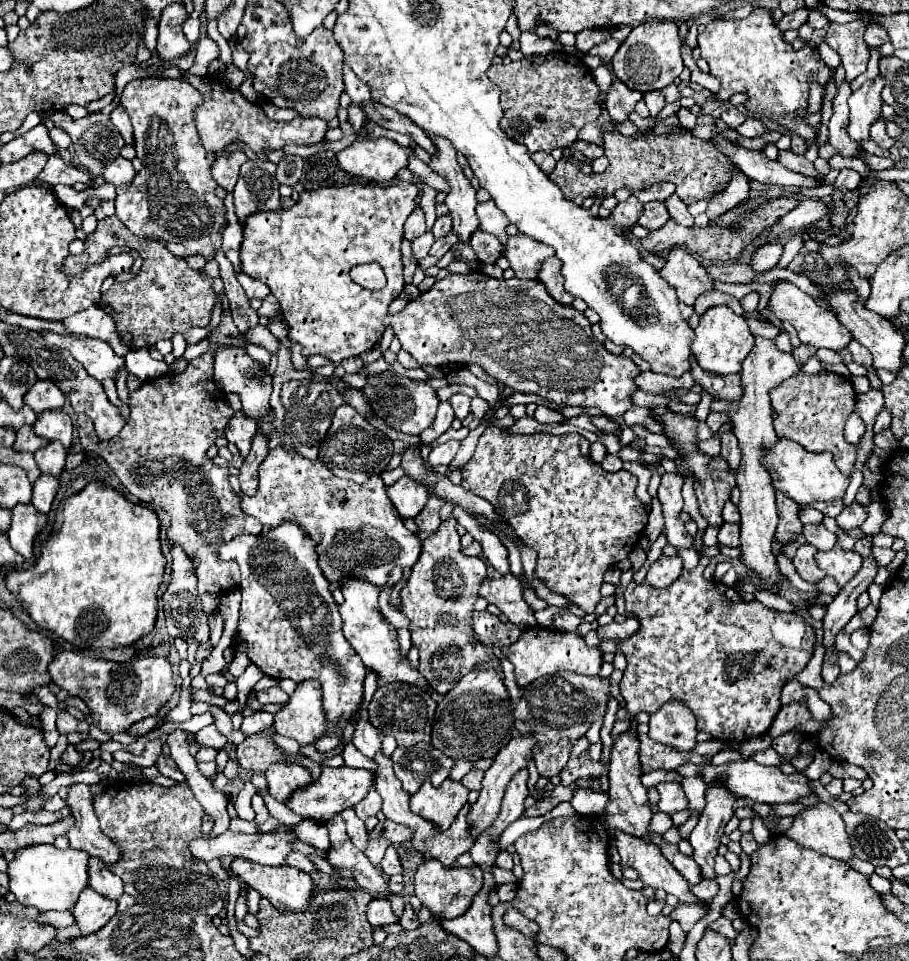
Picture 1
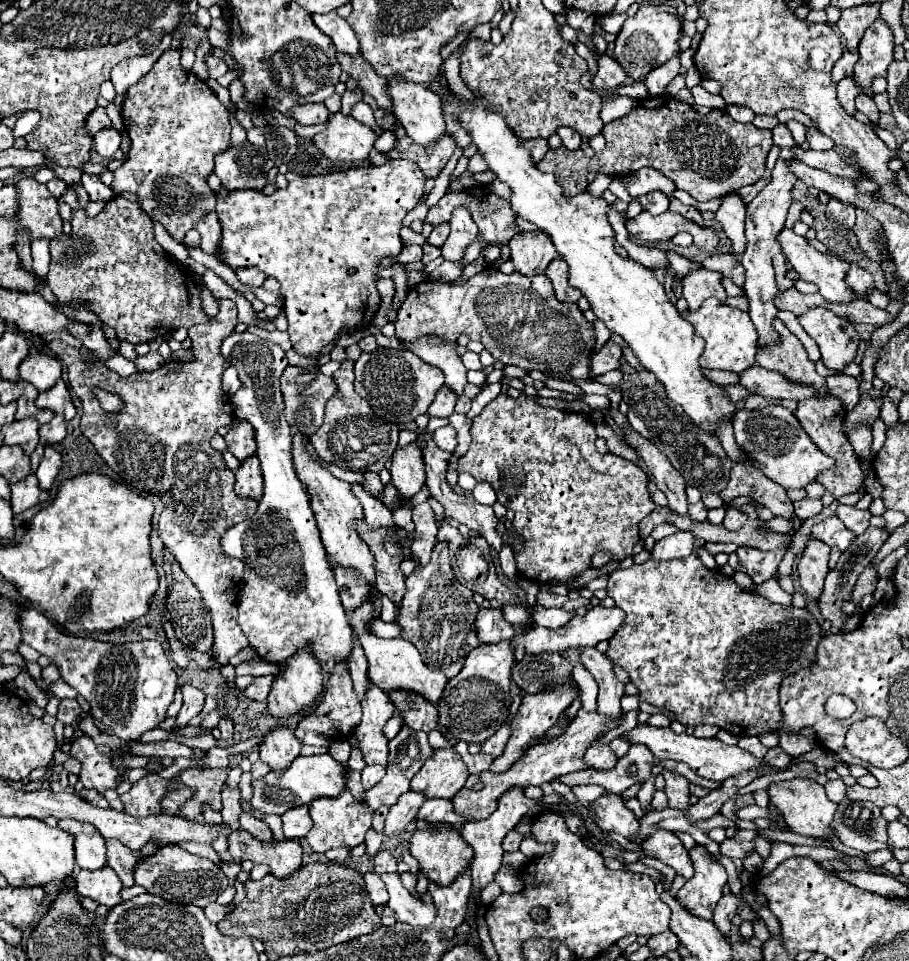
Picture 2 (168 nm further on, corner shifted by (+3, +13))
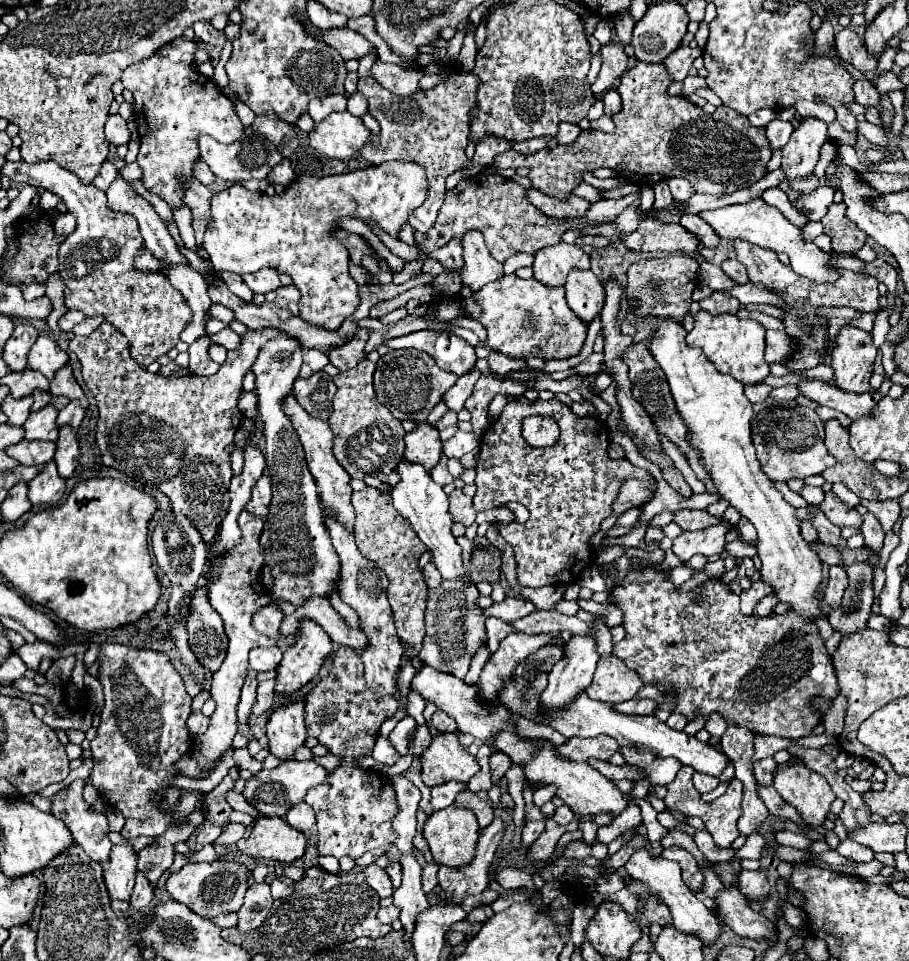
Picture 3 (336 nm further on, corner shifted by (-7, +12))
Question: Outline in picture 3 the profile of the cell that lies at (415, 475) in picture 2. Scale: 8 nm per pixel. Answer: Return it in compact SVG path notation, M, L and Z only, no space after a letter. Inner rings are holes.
M419 423L411 433L405 433L405 457L429 471L439 463L441 447L439 431L433 425Z

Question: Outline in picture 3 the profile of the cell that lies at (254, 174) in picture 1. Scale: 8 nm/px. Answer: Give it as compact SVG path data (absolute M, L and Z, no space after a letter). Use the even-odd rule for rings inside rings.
M199 135L199 153L201 153L201 161L209 165L215 177L231 181L231 183L247 181L247 179L265 179L267 173L273 169L273 165L277 165L283 159L283 155L277 151L273 143L269 143L265 137L255 137L255 135L243 137L231 145L223 145L215 141L213 137Z

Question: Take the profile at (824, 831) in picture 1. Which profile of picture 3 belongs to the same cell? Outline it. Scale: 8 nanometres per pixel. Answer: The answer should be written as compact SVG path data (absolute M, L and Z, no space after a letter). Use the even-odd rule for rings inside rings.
M801 763L777 765L773 787L777 793L793 805L803 817L805 825L823 825L829 813L829 805L835 801L827 779Z

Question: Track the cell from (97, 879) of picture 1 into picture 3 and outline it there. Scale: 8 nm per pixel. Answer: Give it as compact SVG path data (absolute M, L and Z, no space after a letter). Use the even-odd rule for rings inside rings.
M83 779L73 781L67 791L63 791L63 801L51 797L51 813L67 825L75 843L81 845L91 859L105 863L113 845L107 837L109 825L103 813L83 801L83 785Z

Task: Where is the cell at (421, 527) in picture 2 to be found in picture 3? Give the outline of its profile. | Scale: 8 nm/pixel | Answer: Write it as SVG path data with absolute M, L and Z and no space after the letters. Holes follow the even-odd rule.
M433 561L425 565L423 575L425 575L425 583L427 583L427 587L429 587L429 589L437 589L437 587L441 585L441 581L443 581L443 579L439 577L439 571L435 569L435 563L433 563Z

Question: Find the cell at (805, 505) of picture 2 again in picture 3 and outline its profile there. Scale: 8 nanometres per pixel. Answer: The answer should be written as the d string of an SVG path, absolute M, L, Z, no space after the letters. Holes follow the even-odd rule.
M803 485L803 489L799 491L801 493L801 497L807 501L807 503L811 503L811 505L821 505L821 501L823 501L823 491L821 491L821 487L811 487L811 485Z

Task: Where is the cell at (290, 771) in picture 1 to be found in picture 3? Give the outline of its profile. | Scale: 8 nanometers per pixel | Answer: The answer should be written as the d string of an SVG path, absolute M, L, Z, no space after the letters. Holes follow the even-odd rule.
M293 701L289 705L277 707L269 721L267 721L267 737L269 737L269 751L279 759L291 759L295 749L303 745L307 731L305 731L305 703Z

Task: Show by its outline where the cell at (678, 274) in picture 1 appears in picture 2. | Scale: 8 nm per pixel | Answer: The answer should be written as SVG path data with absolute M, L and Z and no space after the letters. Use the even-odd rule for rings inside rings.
M697 268L691 270L687 276L683 276L683 298L689 304L689 310L697 310L703 300L715 296L721 302L725 302L727 294L721 284L721 274L707 270L707 268Z

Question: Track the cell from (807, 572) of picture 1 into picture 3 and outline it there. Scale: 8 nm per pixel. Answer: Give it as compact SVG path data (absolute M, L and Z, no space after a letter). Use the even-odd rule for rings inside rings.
M833 565L829 567L829 583L825 591L825 601L831 609L841 609L841 597L847 589L847 573L843 567Z

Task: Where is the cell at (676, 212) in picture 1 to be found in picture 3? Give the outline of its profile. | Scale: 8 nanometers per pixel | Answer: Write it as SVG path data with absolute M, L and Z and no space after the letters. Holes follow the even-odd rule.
M685 215L679 221L689 233L693 233L699 239L699 247L707 247L707 249L715 249L719 245L719 237L717 233L703 221L699 219L699 215Z

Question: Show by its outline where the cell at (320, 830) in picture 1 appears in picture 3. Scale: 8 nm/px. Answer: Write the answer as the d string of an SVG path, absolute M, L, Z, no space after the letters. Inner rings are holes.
M299 801L299 805L293 805L287 811L285 819L289 821L291 827L295 827L295 829L299 829L303 833L311 831L313 825L315 825L315 813L313 813L313 809L305 801Z

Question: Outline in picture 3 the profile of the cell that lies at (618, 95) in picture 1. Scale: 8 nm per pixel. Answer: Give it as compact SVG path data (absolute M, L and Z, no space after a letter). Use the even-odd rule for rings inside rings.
M611 41L607 45L601 45L601 57L603 57L603 65L601 71L595 79L595 83L591 85L591 91L595 97L601 97L605 91L609 91L615 81L627 71L629 67L629 57L623 51L623 45L617 41Z

